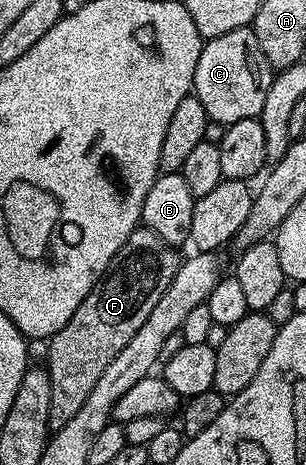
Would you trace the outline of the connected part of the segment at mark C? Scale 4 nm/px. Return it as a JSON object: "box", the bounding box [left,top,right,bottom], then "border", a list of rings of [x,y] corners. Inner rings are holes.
{"box":[193,26,273,125],"border":[[[248,26],[229,30],[229,34],[221,34],[204,43],[201,58],[197,58],[193,94],[201,106],[205,106],[208,120],[228,125],[245,118],[257,118],[261,114],[272,79],[273,70],[257,43],[255,29]]]}

